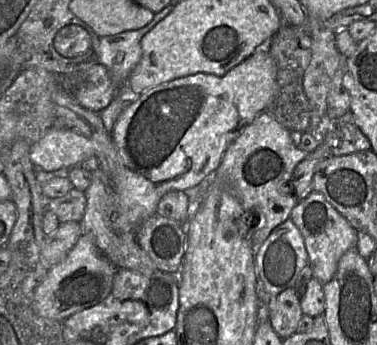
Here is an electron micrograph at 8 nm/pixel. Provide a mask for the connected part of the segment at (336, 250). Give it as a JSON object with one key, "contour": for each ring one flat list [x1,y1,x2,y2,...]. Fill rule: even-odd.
{"contour":[[315,190,296,204,290,218,303,236,313,277,322,285,326,284,334,277,342,255,357,247,357,230,327,201,322,193]]}

